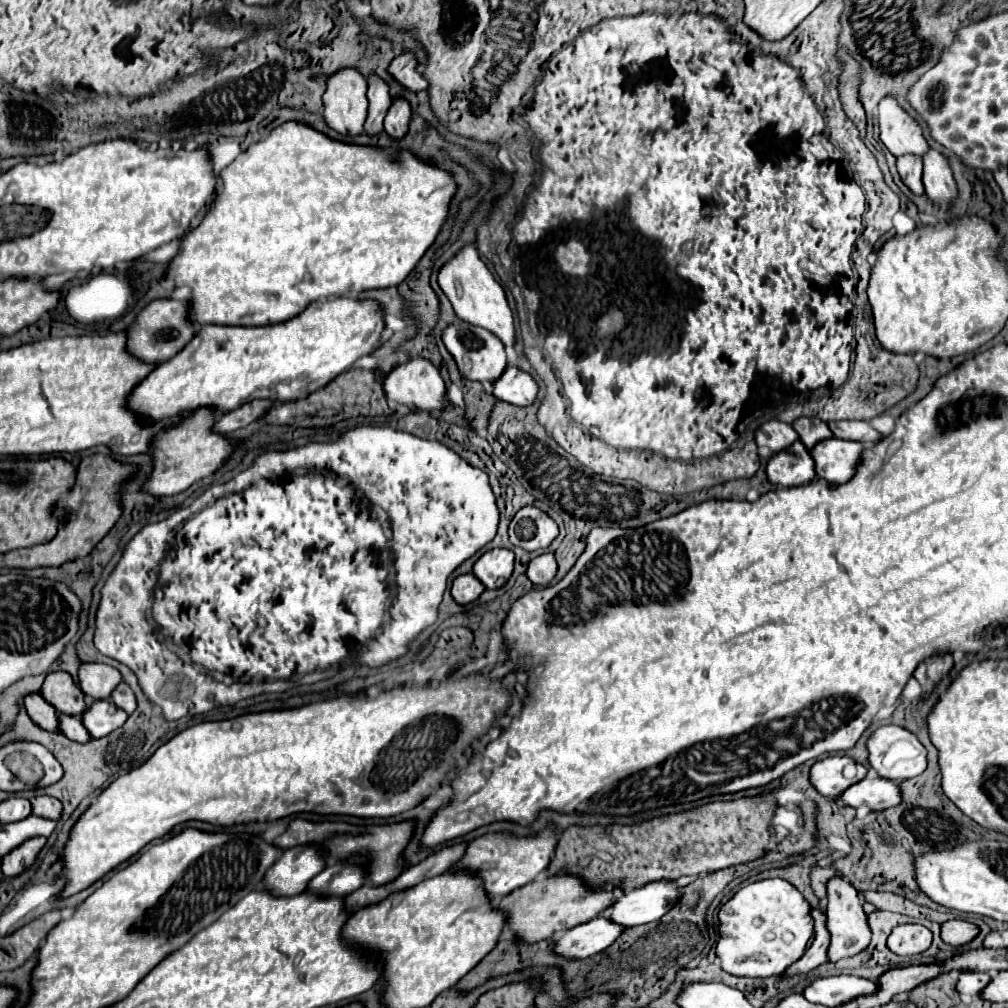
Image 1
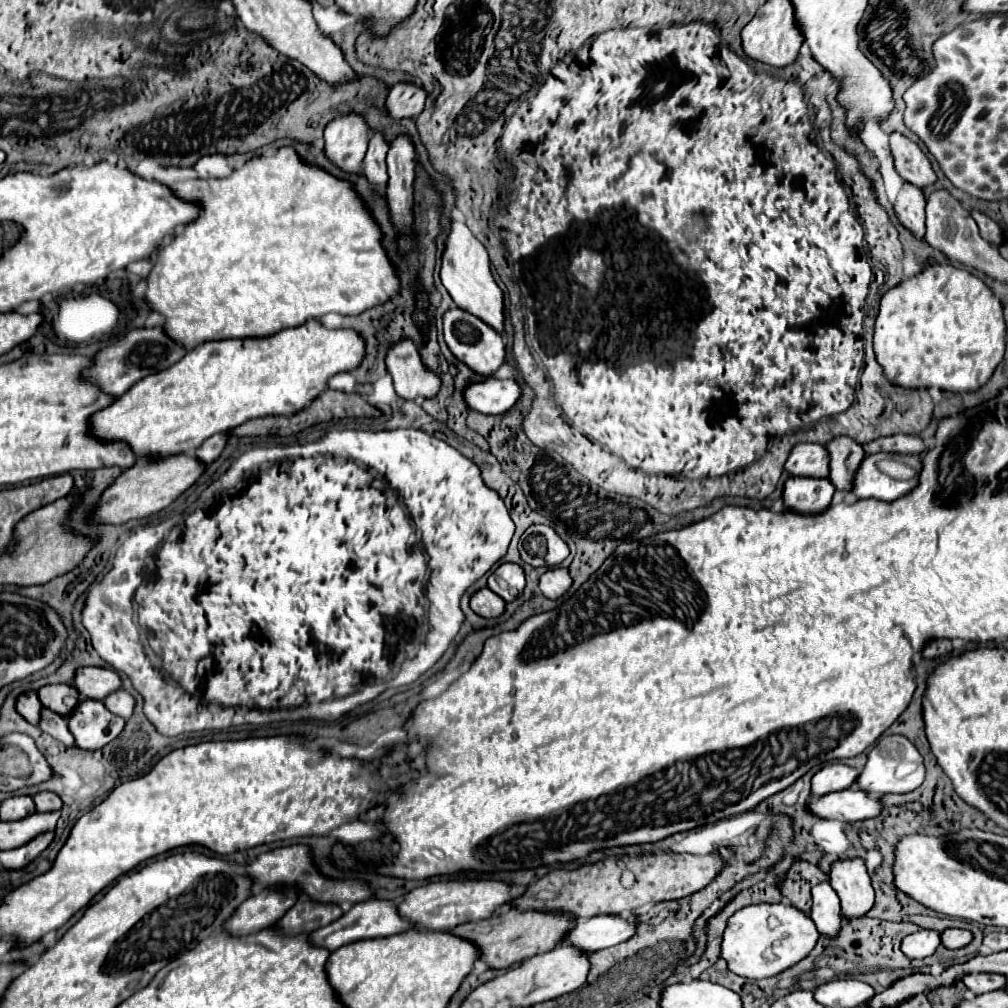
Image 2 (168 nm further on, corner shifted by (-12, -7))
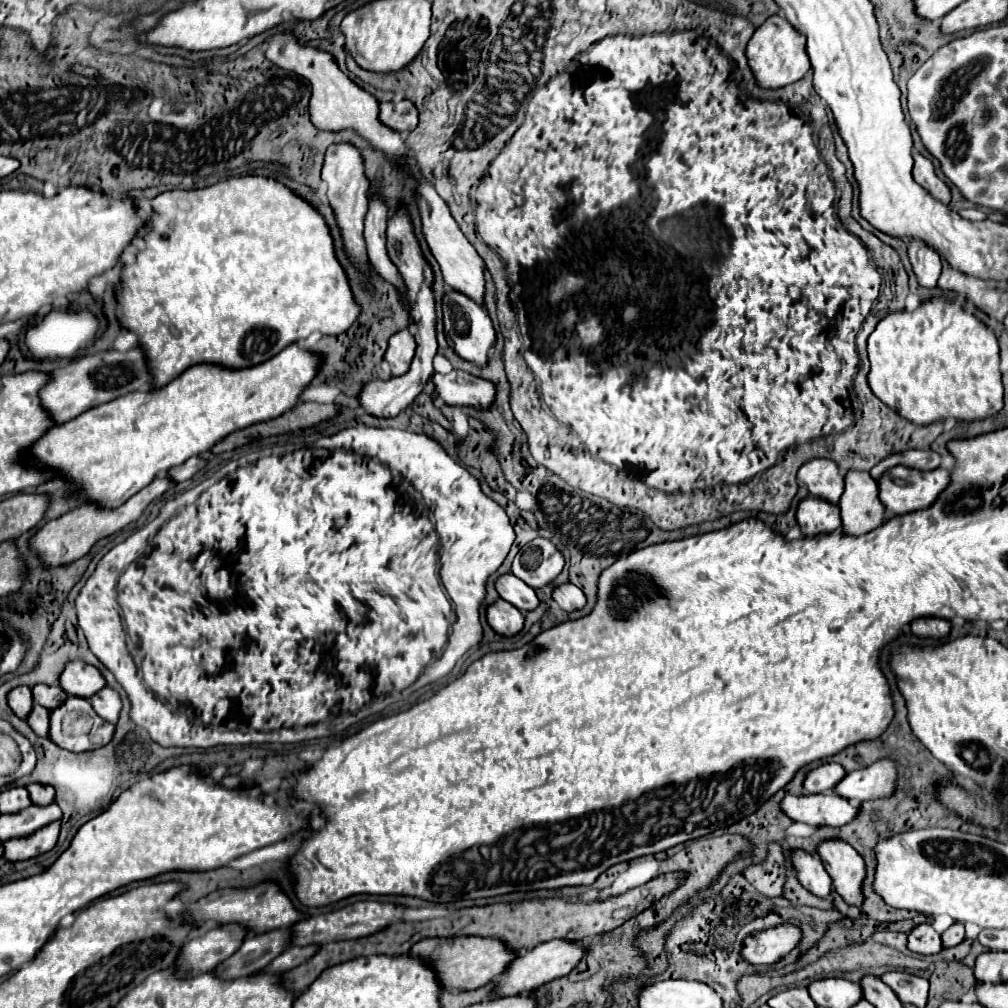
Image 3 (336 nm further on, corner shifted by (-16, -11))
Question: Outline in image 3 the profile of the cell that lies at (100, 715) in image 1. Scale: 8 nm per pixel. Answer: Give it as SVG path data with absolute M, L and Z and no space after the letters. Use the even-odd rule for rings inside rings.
M68 697L60 707L50 711L50 739L74 753L104 747L114 737L114 725L100 719L88 699Z

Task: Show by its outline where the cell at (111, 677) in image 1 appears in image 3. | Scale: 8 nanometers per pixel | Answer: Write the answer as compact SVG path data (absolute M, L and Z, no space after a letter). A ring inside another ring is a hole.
M70 661L60 675L60 687L68 695L90 699L92 695L96 695L96 691L106 687L106 679L96 667L88 663Z

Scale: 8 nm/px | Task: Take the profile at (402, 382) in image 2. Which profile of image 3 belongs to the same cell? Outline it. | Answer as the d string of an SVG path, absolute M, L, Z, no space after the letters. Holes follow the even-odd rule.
M402 329L396 335L392 335L384 359L388 361L394 377L400 377L410 369L414 353L416 353L416 343L412 339L410 329Z

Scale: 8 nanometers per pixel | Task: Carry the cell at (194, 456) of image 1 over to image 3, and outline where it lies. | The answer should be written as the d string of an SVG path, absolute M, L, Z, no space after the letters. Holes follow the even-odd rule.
M166 475L162 477L156 477L148 487L144 487L142 491L138 491L134 497L130 497L124 505L116 507L116 509L104 509L100 507L98 503L82 503L80 507L68 511L66 515L54 519L54 521L48 521L34 537L32 537L32 549L36 549L42 559L52 565L52 567L58 567L58 565L68 565L70 561L76 561L80 557L84 557L92 545L102 539L102 537L108 537L116 531L120 531L122 527L126 527L128 523L136 521L144 509L148 507L150 501L154 501L156 497L164 495L170 487L172 487L172 479L168 479Z

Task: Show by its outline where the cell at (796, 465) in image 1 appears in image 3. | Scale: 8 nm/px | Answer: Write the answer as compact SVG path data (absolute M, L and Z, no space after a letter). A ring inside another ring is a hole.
M806 497L798 503L796 521L804 537L832 533L842 525L838 505L824 503L824 499L816 499L816 497Z

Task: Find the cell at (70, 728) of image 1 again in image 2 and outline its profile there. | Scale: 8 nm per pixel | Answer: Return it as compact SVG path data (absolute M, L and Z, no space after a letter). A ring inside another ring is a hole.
M42 707L42 711L40 711L40 723L38 723L38 727L44 733L48 733L50 737L62 741L64 745L68 745L68 747L74 745L72 743L72 735L68 735L68 727L64 723L64 717L54 713L54 711L50 711L50 709L46 709L46 707Z

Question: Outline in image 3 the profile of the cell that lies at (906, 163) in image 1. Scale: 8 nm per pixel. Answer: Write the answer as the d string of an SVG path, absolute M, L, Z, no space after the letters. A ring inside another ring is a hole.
M906 239L906 245L908 245L908 257L918 277L918 283L922 287L934 287L942 269L940 255L936 255L934 247L928 247L928 243L918 239Z

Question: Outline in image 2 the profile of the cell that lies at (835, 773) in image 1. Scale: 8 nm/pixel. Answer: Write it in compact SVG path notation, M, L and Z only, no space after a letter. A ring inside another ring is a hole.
M830 763L824 765L814 777L812 777L812 795L826 795L832 791L840 791L844 787L854 785L858 771L844 765L844 763Z

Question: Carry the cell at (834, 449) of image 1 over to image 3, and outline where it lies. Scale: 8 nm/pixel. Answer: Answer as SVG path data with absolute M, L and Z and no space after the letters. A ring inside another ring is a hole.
M892 467L878 481L880 503L886 511L902 515L928 507L948 485L948 471L916 471L910 467Z

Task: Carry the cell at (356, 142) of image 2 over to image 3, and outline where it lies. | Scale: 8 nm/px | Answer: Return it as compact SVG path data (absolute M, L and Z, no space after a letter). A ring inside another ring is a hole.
M350 143L330 145L326 149L326 155L324 155L322 179L328 185L328 201L334 207L336 221L338 221L340 233L344 237L346 249L350 251L350 255L358 263L366 263L368 255L366 255L366 243L364 243L364 237L362 237L362 229L364 229L364 215L368 211L368 187L370 187L370 181L368 181L368 177L364 173L364 159L362 159L360 151Z

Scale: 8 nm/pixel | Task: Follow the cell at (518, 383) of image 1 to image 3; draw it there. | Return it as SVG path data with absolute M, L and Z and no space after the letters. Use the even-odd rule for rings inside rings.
M454 369L448 375L434 373L432 383L436 385L438 397L448 405L488 411L488 407L492 407L496 401L496 385L492 381L474 377L464 371Z

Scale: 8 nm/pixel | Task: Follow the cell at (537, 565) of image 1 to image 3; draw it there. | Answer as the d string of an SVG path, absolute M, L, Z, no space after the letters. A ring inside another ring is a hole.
M564 583L560 587L554 589L552 593L552 599L560 605L560 609L564 611L574 611L574 609L582 609L586 605L586 597L584 593L572 585L572 583Z

